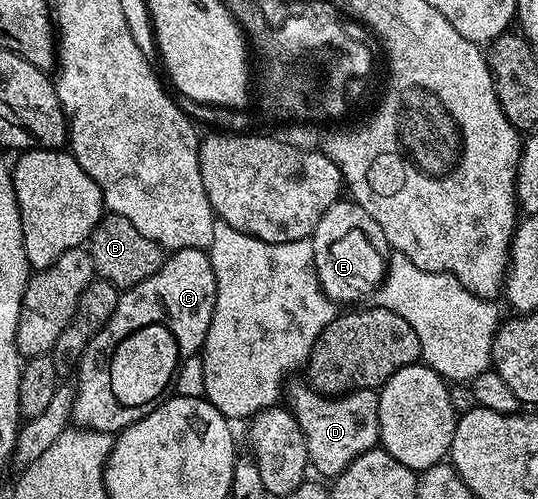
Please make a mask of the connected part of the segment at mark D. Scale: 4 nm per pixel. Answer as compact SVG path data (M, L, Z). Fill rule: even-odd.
M306 382L293 383L286 388L285 399L288 399L289 410L307 439L307 462L314 470L316 467L321 474L334 477L361 453L380 446L378 390L363 387L360 391L348 391L345 395L332 397L314 391Z

